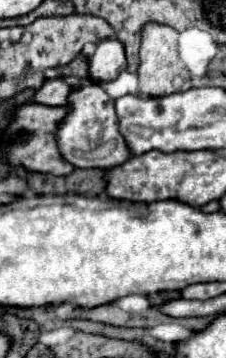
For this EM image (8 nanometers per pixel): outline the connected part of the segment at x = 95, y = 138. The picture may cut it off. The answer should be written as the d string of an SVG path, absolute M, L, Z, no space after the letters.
M89 82L79 88L73 88L73 92L69 94L67 108L69 108L69 114L59 124L59 130L57 130L59 152L67 162L71 162L77 168L111 170L123 164L125 160L133 158L133 152L129 152L129 146L125 144L125 138L119 132L113 98L109 98L99 84Z

